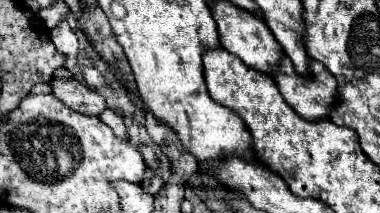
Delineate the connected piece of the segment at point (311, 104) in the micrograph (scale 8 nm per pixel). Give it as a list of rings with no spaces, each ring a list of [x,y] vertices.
[[[288,56],[280,58],[272,78],[276,80],[284,100],[306,120],[328,118],[328,106],[336,96],[336,78],[328,74],[324,64],[310,58],[310,76],[296,74]]]

